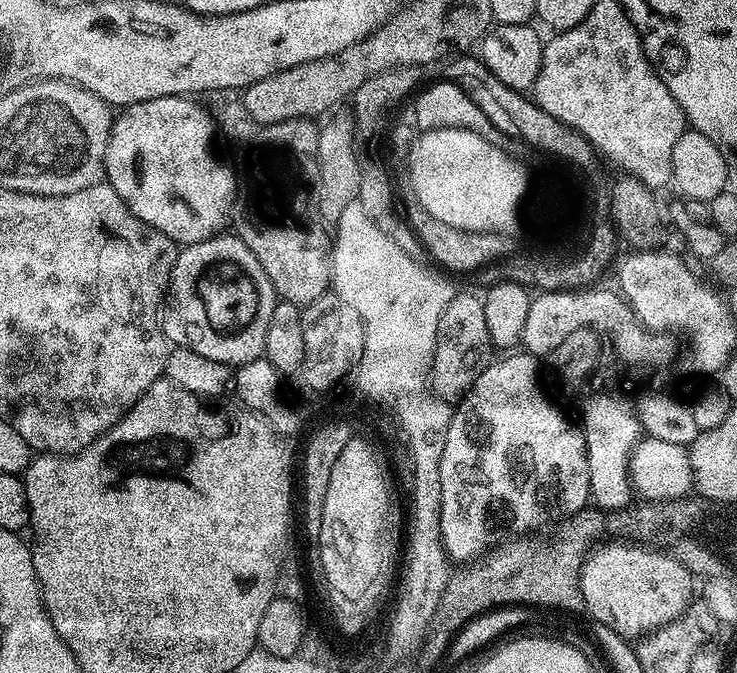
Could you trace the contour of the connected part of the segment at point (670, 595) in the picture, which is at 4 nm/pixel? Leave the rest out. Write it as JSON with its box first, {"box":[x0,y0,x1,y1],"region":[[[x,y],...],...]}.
{"box":[581,544,694,638],"region":[[[614,544],[610,548],[602,549],[596,557],[586,559],[581,570],[581,594],[587,615],[596,624],[610,626],[610,630],[625,638],[633,638],[632,636],[643,638],[651,632],[657,632],[662,626],[677,620],[683,612],[688,611],[694,600],[692,575],[672,555],[665,554],[663,551],[649,551],[642,552],[638,548],[629,548],[626,544]]]}

